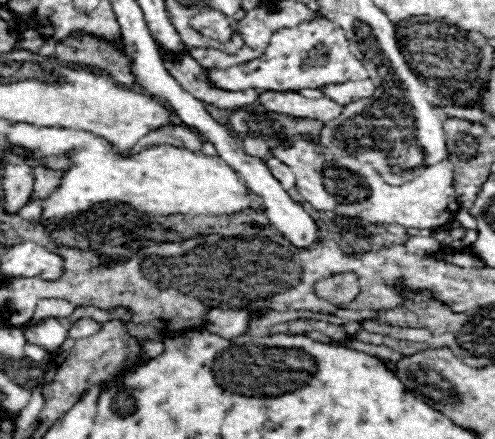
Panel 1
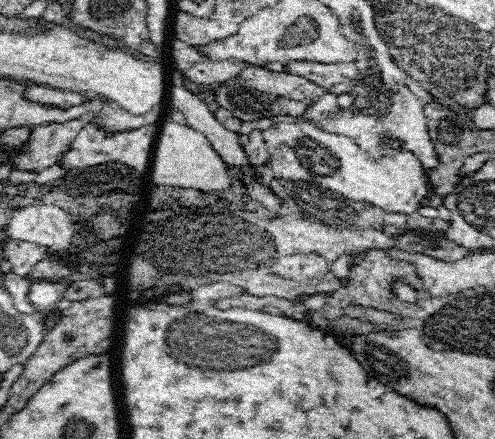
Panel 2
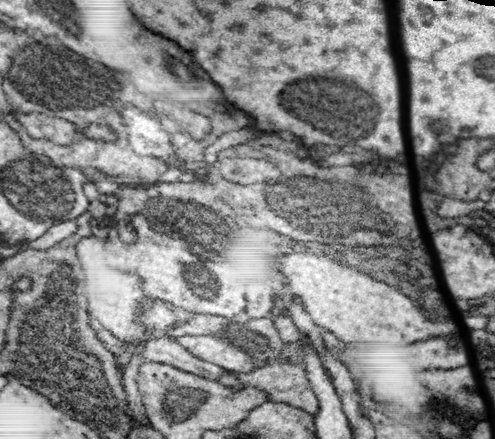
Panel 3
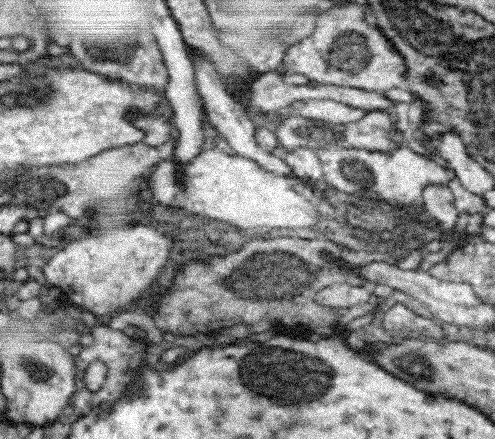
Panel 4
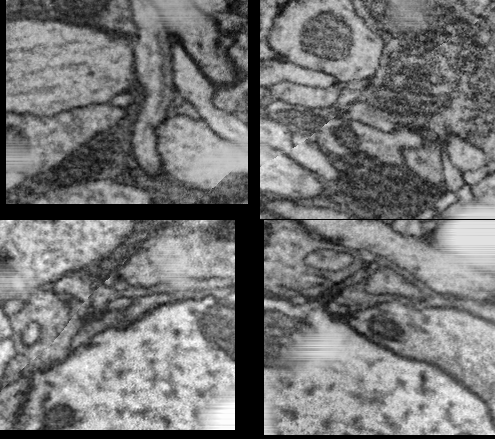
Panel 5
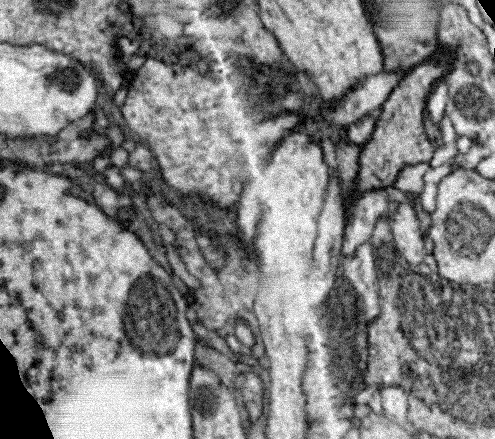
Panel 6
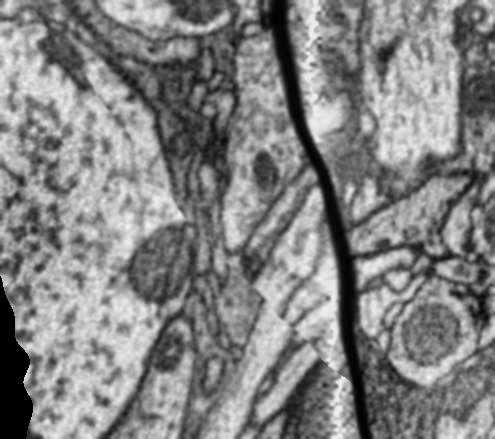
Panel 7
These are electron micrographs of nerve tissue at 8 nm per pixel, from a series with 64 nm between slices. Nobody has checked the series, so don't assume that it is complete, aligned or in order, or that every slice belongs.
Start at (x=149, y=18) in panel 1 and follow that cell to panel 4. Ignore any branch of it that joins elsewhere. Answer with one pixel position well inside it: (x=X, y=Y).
(x=224, y=113)

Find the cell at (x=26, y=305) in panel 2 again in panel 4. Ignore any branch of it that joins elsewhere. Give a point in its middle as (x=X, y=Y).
(x=28, y=309)

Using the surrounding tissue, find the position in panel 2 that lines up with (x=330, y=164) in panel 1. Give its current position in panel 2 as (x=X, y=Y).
(x=305, y=143)

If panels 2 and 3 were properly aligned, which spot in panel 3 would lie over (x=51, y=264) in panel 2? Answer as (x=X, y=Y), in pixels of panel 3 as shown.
(x=485, y=238)

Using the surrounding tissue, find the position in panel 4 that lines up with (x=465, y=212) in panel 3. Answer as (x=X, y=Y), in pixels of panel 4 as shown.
(x=101, y=320)

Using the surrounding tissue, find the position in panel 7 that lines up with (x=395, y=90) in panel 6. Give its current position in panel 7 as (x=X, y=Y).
(x=444, y=174)

